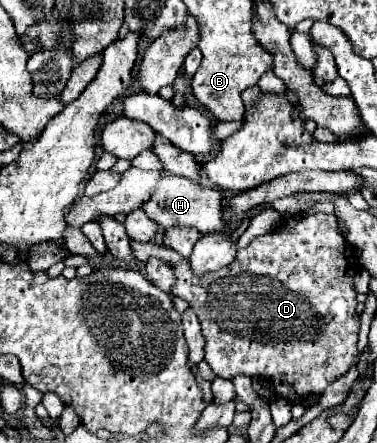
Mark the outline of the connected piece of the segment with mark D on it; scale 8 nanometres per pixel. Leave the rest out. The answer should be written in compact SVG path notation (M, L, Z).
M334 214L284 218L274 232L252 240L248 248L238 252L232 264L218 272L210 272L210 276L194 276L188 260L166 246L132 242L132 250L138 262L146 262L150 256L156 256L174 264L174 296L184 298L190 304L190 310L198 316L206 338L204 360L220 378L230 380L238 374L250 378L264 376L278 398L296 404L298 400L302 402L312 394L324 392L358 360L360 316L356 314L358 292L354 288L354 276L360 272L360 264L346 238L338 232Z

